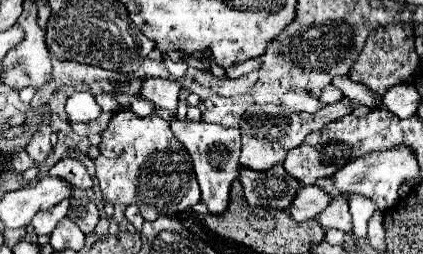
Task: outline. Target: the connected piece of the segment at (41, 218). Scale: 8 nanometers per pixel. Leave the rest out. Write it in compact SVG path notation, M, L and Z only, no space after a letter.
M62 201L48 211L36 213L34 219L32 219L32 225L36 227L36 233L38 235L50 235L54 231L54 227L58 225L58 221L62 221L66 217L68 205L70 205L70 201Z

